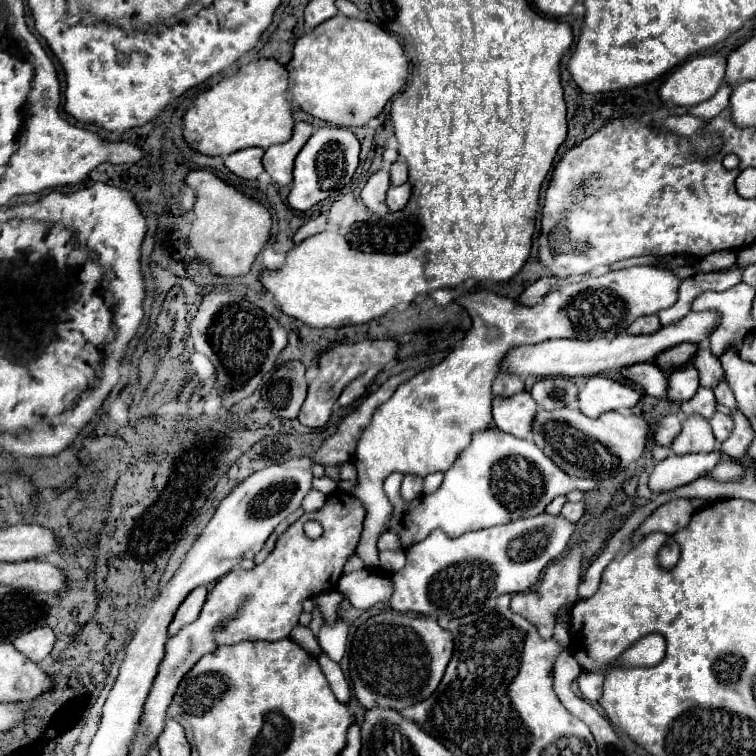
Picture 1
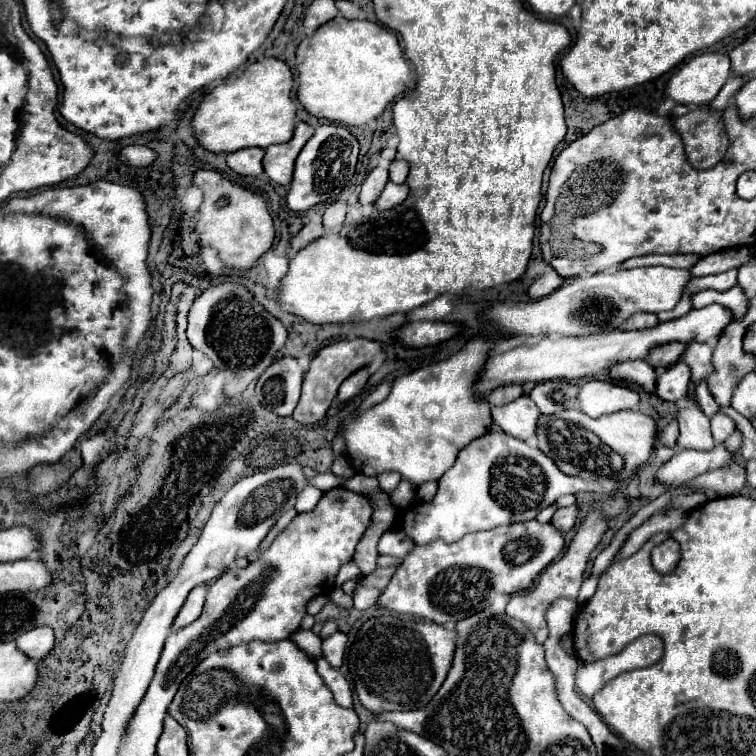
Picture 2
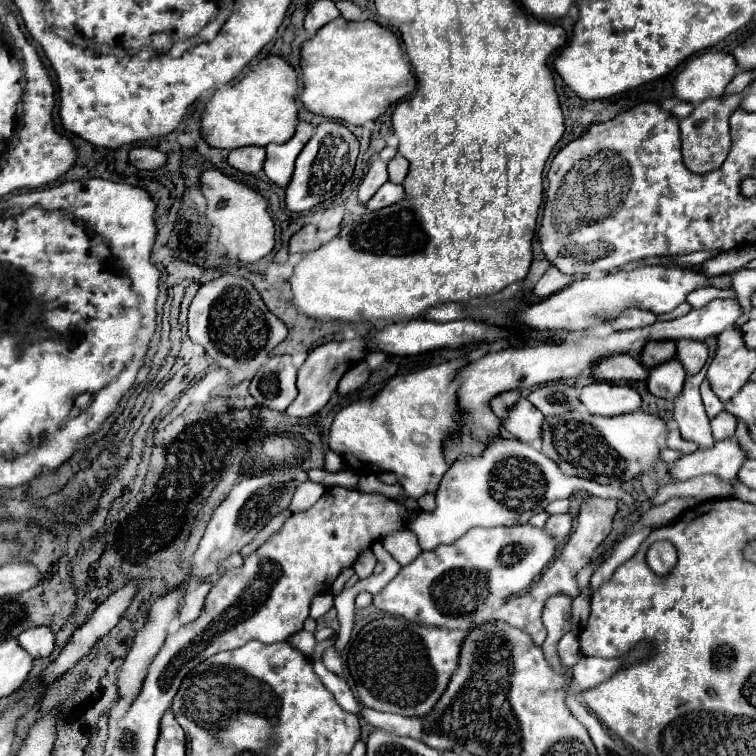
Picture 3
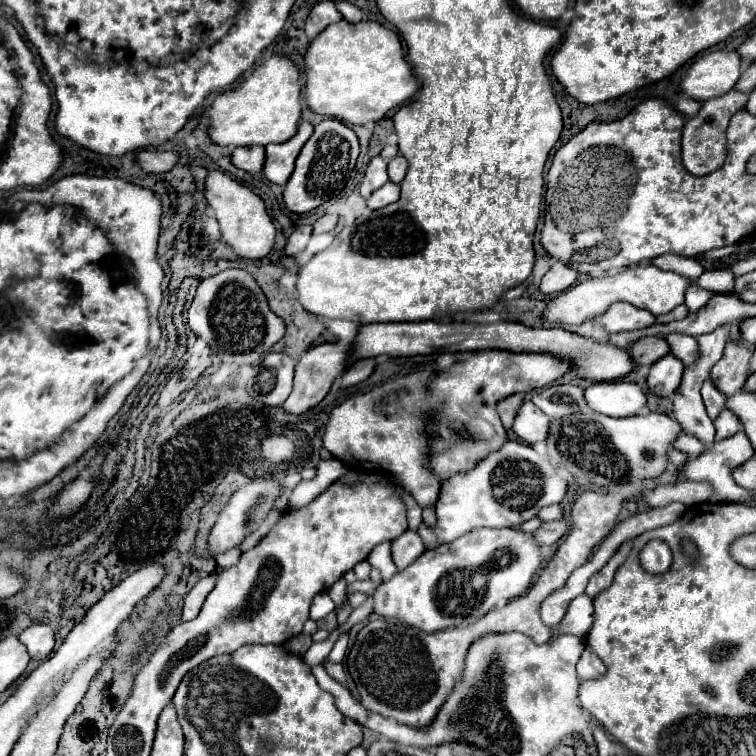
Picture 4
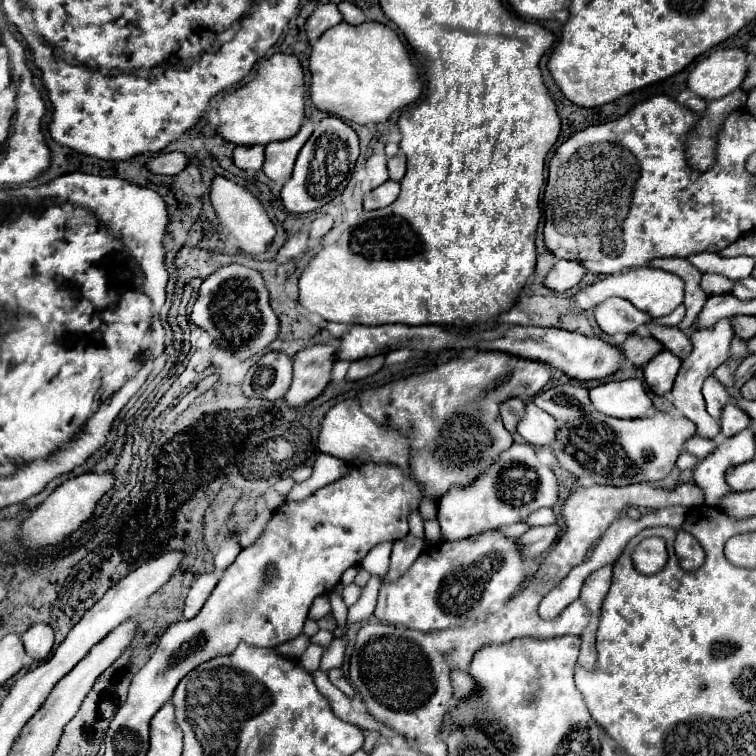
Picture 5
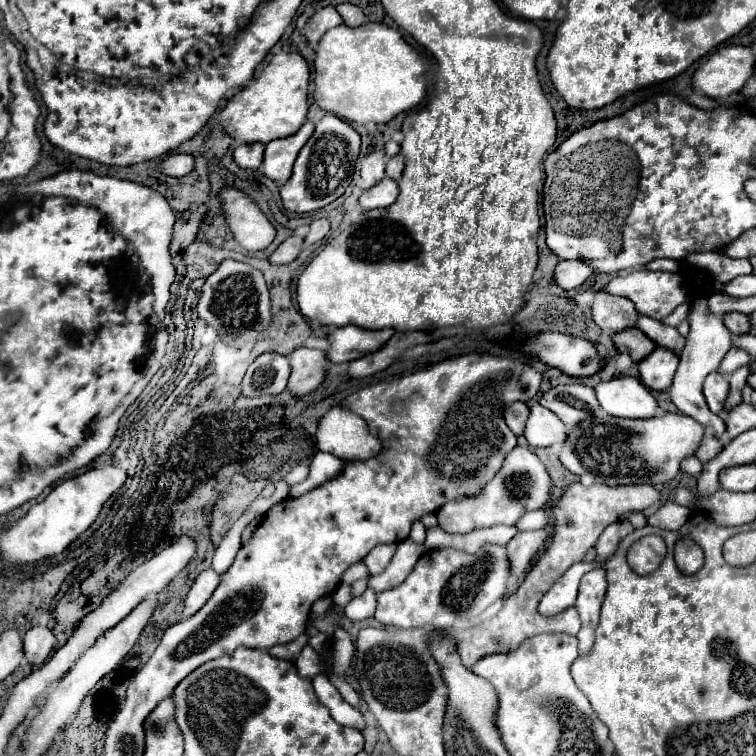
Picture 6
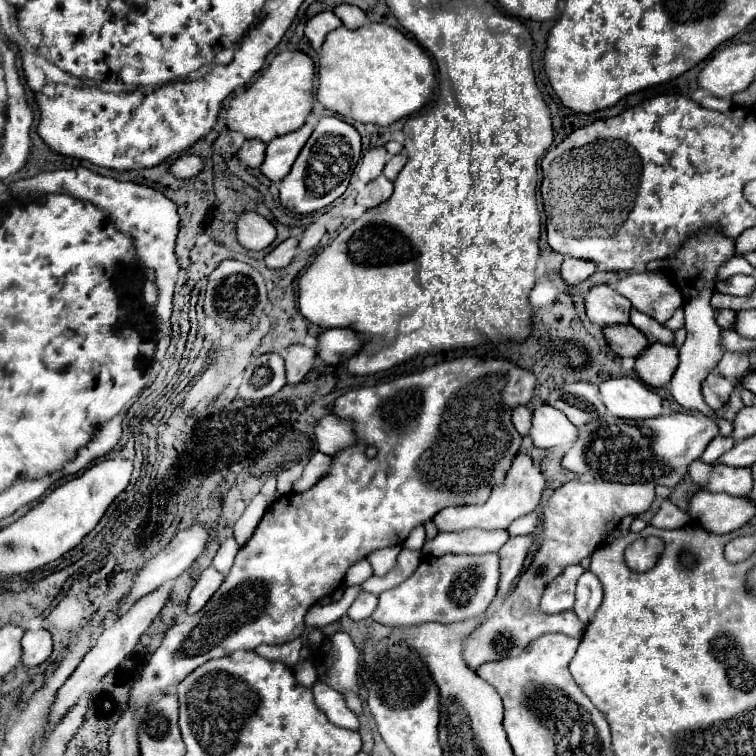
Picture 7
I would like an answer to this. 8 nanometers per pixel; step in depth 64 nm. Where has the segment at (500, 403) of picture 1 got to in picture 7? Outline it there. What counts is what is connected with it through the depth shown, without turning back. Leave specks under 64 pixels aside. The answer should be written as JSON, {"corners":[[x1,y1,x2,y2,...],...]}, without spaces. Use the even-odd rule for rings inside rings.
{"corners":[[542,404,534,408,530,438,536,448,568,448,576,440,576,426,560,410]]}

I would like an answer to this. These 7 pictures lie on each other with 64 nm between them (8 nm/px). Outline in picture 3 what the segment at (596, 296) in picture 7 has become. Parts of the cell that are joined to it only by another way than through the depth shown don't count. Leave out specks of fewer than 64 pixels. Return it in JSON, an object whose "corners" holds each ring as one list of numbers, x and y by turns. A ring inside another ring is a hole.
{"corners":[[632,308,632,310,622,312,616,320,612,320,612,328,630,330,630,328,644,328,644,326,650,326,654,322,656,322,656,316,652,312]]}

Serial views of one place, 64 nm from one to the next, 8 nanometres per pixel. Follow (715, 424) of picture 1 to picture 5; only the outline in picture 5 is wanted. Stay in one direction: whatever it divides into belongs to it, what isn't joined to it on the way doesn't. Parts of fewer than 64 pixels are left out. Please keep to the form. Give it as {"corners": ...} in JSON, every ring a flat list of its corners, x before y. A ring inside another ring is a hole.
{"corners":[[728,404,724,410,722,410,722,418,720,418,720,434,724,438,730,438,734,434,738,434,740,430,748,428,750,426,750,420,744,412,740,412,740,408,736,404]]}

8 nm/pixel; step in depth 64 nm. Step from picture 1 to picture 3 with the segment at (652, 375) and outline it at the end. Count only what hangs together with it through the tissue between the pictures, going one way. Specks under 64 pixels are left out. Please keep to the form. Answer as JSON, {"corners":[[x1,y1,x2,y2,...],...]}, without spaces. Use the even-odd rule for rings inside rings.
{"corners":[[608,356,606,360,600,360,594,372,594,378,608,380,608,382,628,382,628,380,642,380,646,382,648,372,646,366,640,364,634,356]]}

